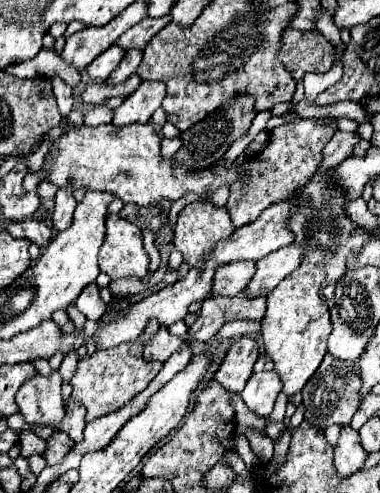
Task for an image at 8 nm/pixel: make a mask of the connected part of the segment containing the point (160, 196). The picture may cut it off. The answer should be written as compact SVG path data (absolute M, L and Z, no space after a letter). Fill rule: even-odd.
M113 124L81 128L71 126L51 144L51 148L57 148L57 156L53 166L47 170L45 180L53 182L57 188L71 184L75 188L111 192L123 202L133 202L137 206L153 206L153 202L161 202L165 198L175 202L187 192L195 192L207 200L219 186L233 184L241 176L241 168L231 166L225 170L223 160L217 162L213 170L205 170L205 174L189 174L187 170L173 168L171 160L161 160L159 144L161 138L153 124L129 124L123 128Z

